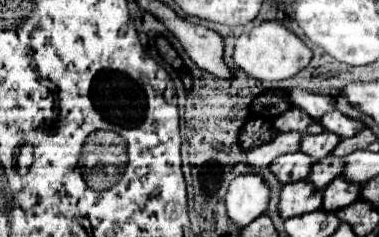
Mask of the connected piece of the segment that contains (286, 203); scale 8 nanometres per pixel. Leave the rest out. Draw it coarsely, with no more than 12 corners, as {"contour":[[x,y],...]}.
{"contour":[[306,180],[290,182],[280,196],[284,220],[314,212],[322,192]]}

